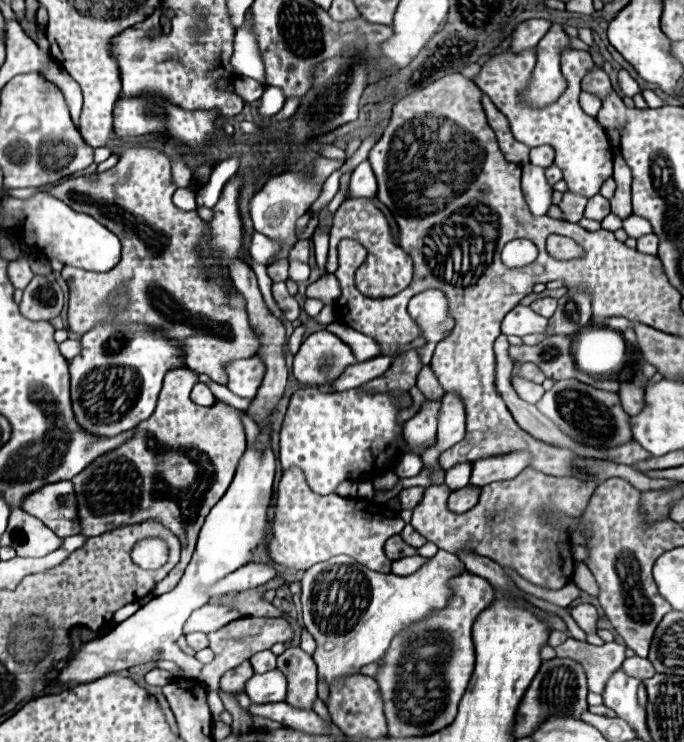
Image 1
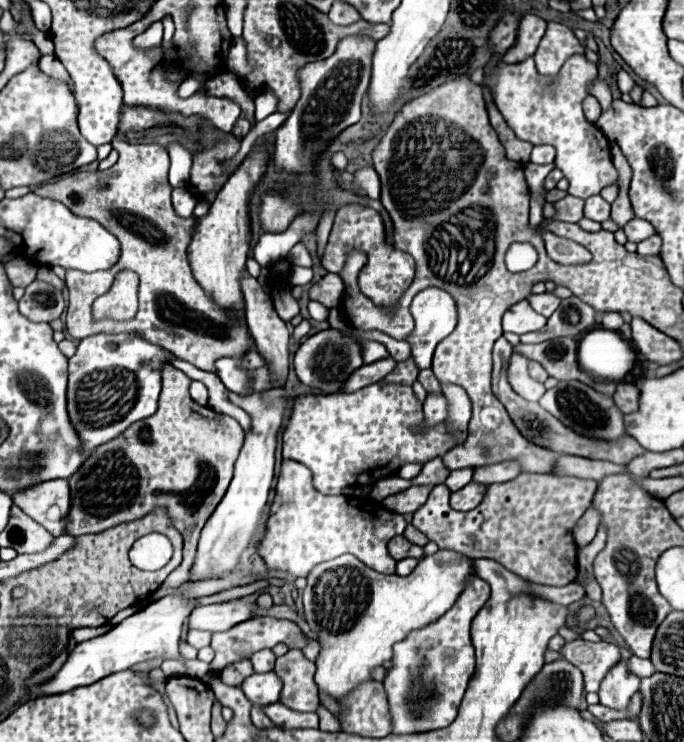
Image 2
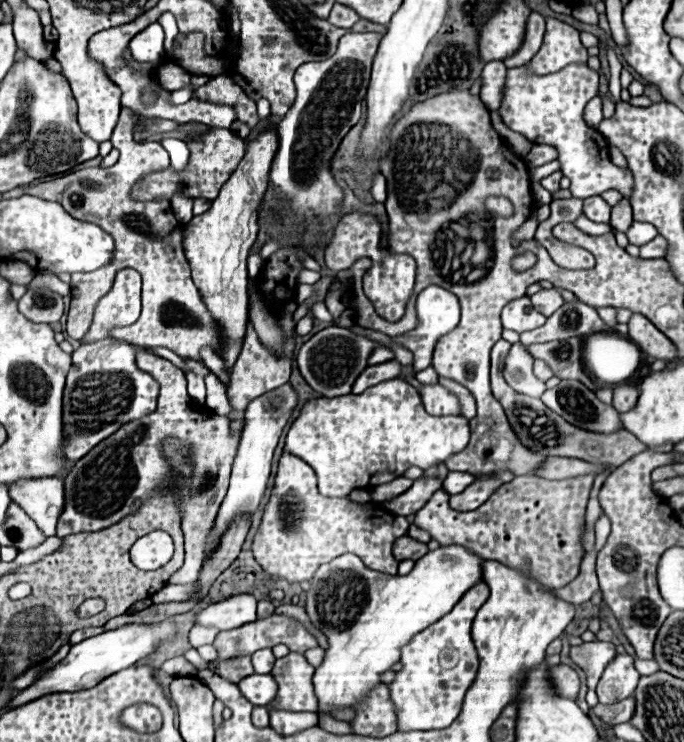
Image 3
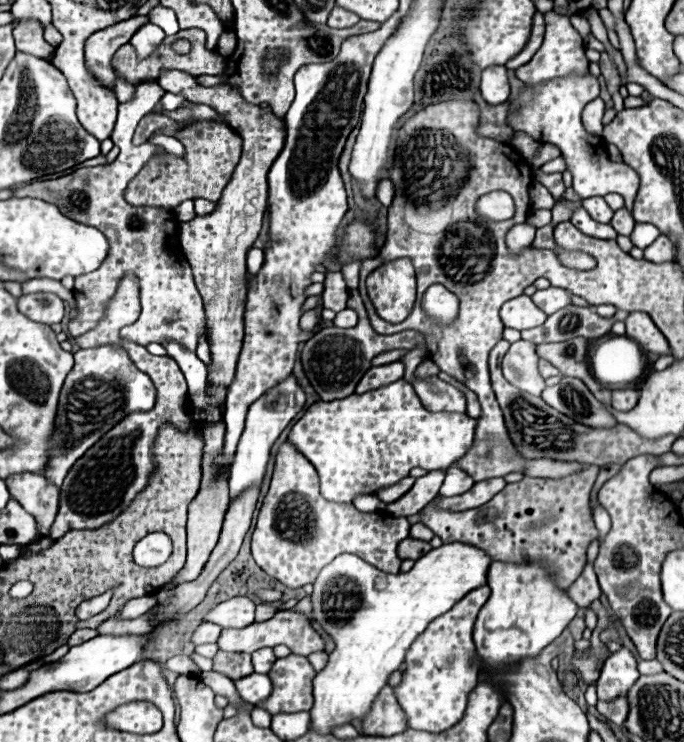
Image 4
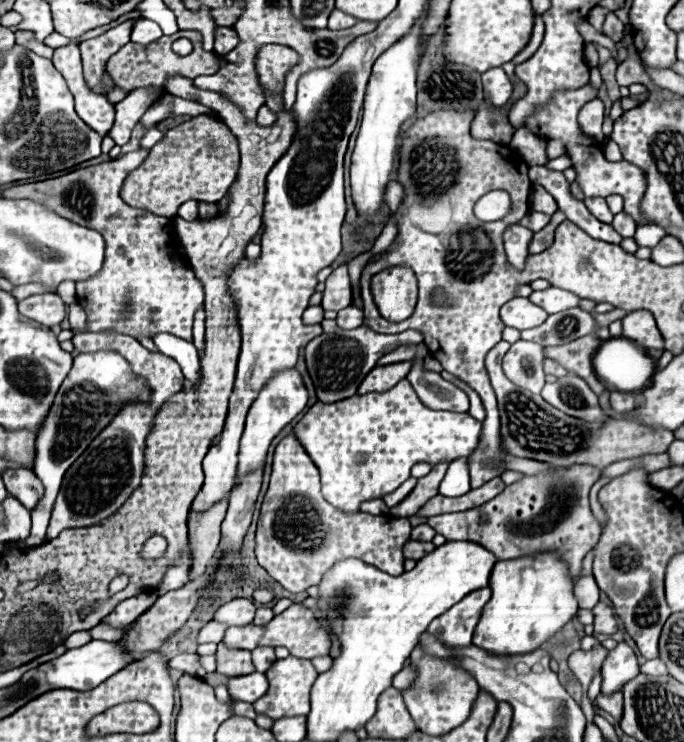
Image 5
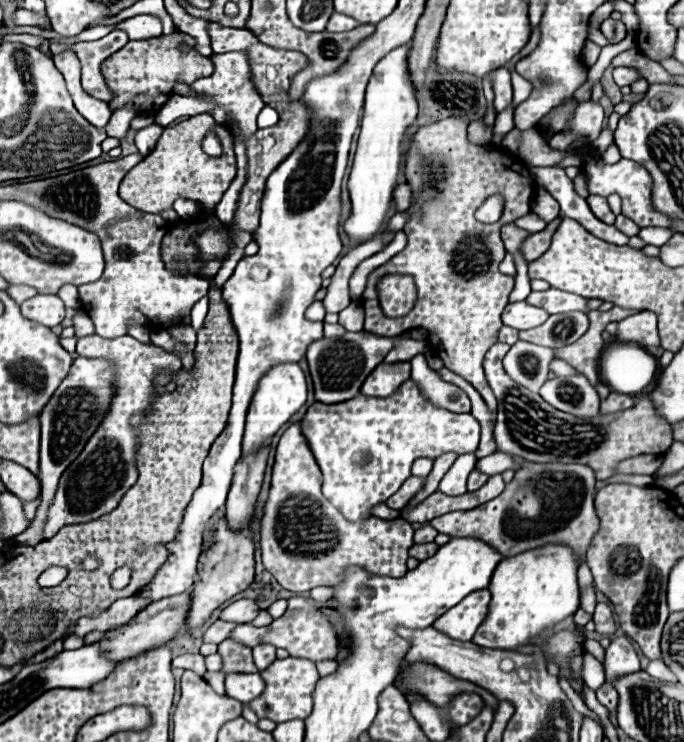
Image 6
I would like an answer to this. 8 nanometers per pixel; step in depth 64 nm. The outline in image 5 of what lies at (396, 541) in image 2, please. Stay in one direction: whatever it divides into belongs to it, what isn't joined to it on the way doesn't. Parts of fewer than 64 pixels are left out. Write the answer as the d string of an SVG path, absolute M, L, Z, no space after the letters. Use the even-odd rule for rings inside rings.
M408 540L402 548L402 554L404 558L410 558L410 560L420 560L422 556L426 556L428 552L432 552L436 546L432 542L414 542L414 540Z

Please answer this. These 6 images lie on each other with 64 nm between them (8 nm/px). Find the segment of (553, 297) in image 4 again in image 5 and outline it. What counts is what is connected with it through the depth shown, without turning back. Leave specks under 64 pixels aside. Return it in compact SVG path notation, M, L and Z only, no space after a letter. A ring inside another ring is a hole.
M554 286L530 294L530 302L544 308L548 314L556 314L556 312L562 312L562 310L568 310L568 308L576 308L578 300L580 298L570 294L568 290L558 290Z

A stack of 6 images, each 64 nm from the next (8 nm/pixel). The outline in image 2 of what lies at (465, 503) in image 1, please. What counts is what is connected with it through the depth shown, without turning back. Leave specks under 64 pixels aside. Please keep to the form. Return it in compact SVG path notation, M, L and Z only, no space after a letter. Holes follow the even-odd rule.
M470 482L468 486L464 486L462 490L450 496L450 506L458 512L468 512L482 502L484 492L486 492L486 486L478 486L476 482Z

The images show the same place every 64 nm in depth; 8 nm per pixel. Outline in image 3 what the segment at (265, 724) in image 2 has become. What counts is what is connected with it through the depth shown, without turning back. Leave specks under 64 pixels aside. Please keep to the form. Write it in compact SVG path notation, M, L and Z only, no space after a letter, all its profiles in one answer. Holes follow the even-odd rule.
M254 706L254 710L252 710L252 722L254 722L254 726L268 726L270 724L268 722L268 708Z

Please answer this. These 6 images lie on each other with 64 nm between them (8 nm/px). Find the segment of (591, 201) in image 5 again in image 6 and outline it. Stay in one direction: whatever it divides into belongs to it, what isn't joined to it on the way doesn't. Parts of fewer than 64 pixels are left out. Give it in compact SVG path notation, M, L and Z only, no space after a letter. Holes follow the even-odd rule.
M588 196L586 202L588 202L590 210L594 212L594 216L596 216L598 220L602 220L602 222L606 222L606 224L612 224L612 222L614 222L616 216L614 216L612 210L608 208L606 198L602 198L602 196Z

